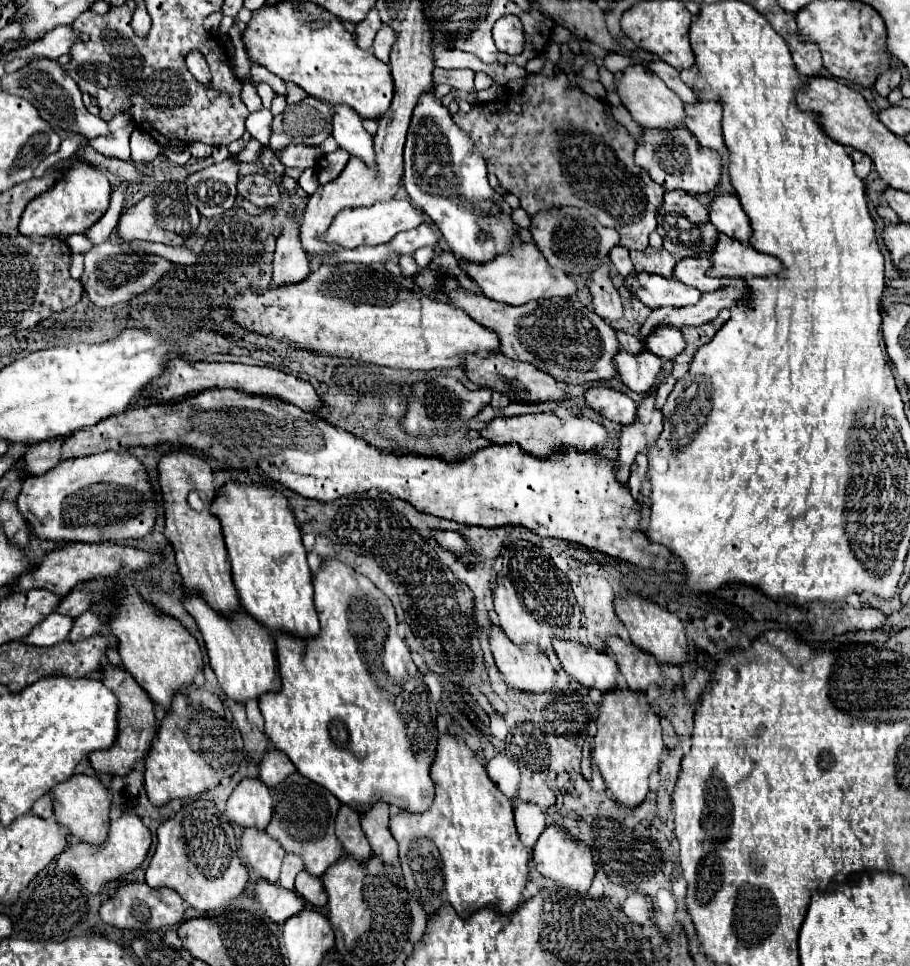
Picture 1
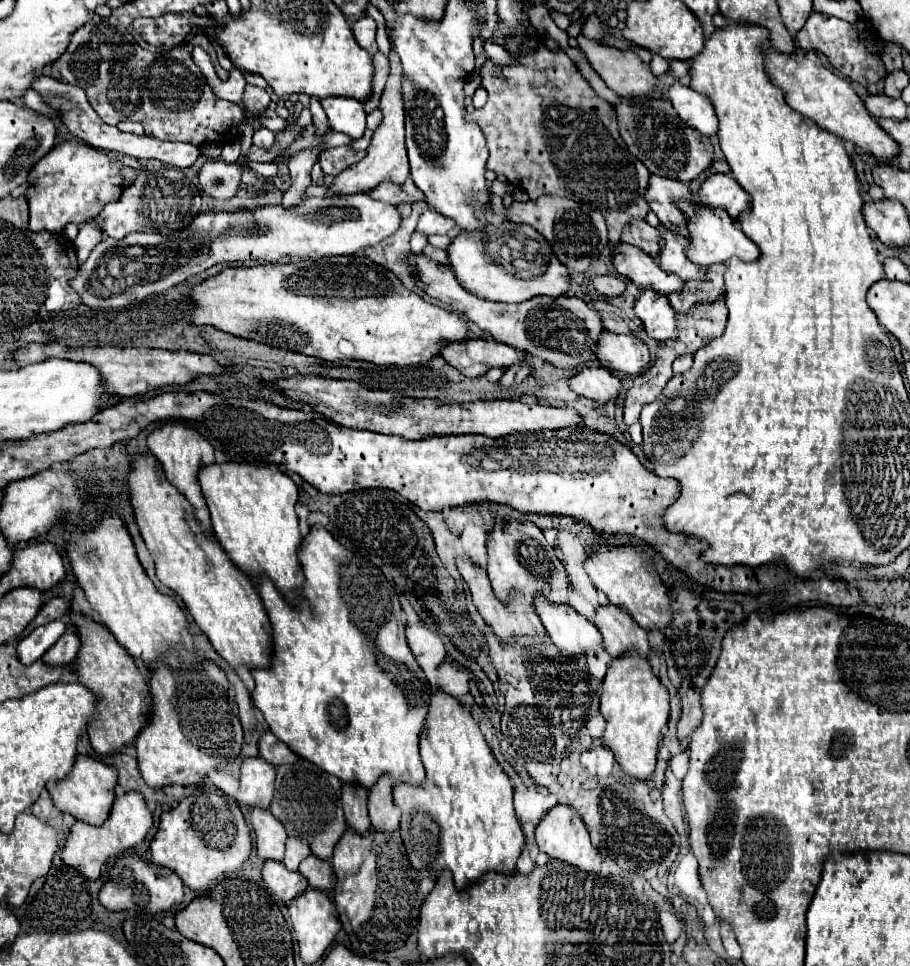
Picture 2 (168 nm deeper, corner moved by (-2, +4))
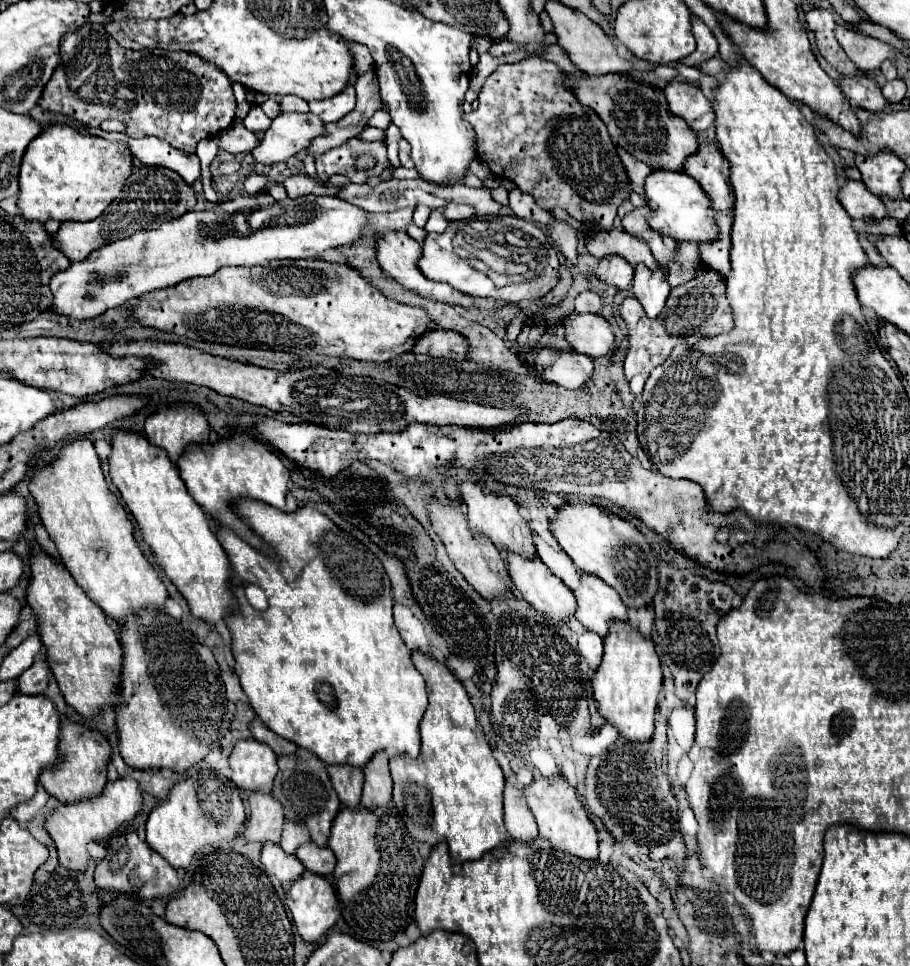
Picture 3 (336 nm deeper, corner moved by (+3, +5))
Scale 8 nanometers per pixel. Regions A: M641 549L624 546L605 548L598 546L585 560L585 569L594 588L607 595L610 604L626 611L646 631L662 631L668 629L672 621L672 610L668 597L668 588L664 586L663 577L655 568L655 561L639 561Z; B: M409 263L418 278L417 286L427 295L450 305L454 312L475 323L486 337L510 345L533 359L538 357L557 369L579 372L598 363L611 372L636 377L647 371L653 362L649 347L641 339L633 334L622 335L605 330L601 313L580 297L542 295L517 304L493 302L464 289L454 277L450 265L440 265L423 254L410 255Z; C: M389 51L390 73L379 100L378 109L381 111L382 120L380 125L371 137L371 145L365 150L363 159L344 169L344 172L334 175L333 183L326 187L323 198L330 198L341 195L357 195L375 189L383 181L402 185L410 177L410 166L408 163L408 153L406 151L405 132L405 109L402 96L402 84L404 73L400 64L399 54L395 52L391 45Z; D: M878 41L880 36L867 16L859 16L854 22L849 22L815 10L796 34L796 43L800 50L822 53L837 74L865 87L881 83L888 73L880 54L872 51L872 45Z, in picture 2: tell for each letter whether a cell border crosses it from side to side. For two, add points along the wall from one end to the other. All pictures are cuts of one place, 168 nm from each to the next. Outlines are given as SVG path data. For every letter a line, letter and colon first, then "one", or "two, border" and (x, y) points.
A: one
B: two, border (605, 330), (596, 343), (595, 355), (598, 362)
C: one
D: one

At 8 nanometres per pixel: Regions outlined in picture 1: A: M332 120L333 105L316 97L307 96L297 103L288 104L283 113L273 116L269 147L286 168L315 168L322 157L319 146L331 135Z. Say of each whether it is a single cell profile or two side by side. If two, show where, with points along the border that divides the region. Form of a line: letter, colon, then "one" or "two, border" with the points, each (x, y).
A: two, border (318, 146), (316, 144), (289, 143), (275, 151)

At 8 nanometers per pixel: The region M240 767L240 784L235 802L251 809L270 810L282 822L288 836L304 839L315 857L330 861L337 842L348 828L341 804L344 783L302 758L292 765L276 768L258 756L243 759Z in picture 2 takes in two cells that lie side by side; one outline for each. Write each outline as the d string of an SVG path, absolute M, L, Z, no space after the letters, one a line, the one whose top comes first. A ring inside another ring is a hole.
M260 756L243 759L240 784L234 797L238 805L270 810L275 792L276 767Z
M298 758L292 765L276 768L275 792L270 812L282 822L288 836L304 839L311 853L322 861L331 860L337 842L348 828L341 804L343 785L306 759Z

